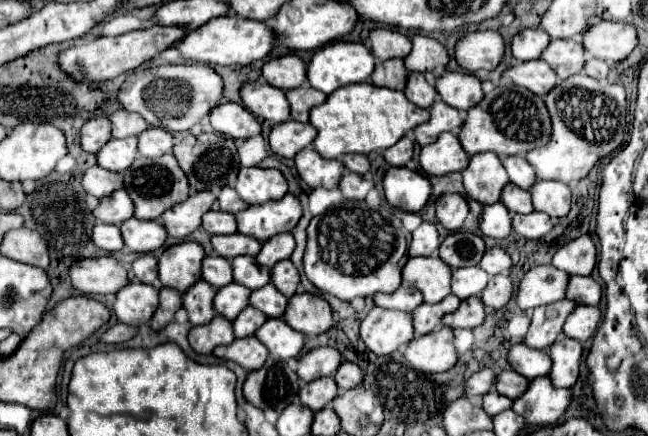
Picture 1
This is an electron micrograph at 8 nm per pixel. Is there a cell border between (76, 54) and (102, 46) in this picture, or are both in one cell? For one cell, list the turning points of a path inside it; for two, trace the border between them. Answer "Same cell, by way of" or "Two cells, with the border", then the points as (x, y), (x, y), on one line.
Same cell, by way of (89, 51)

